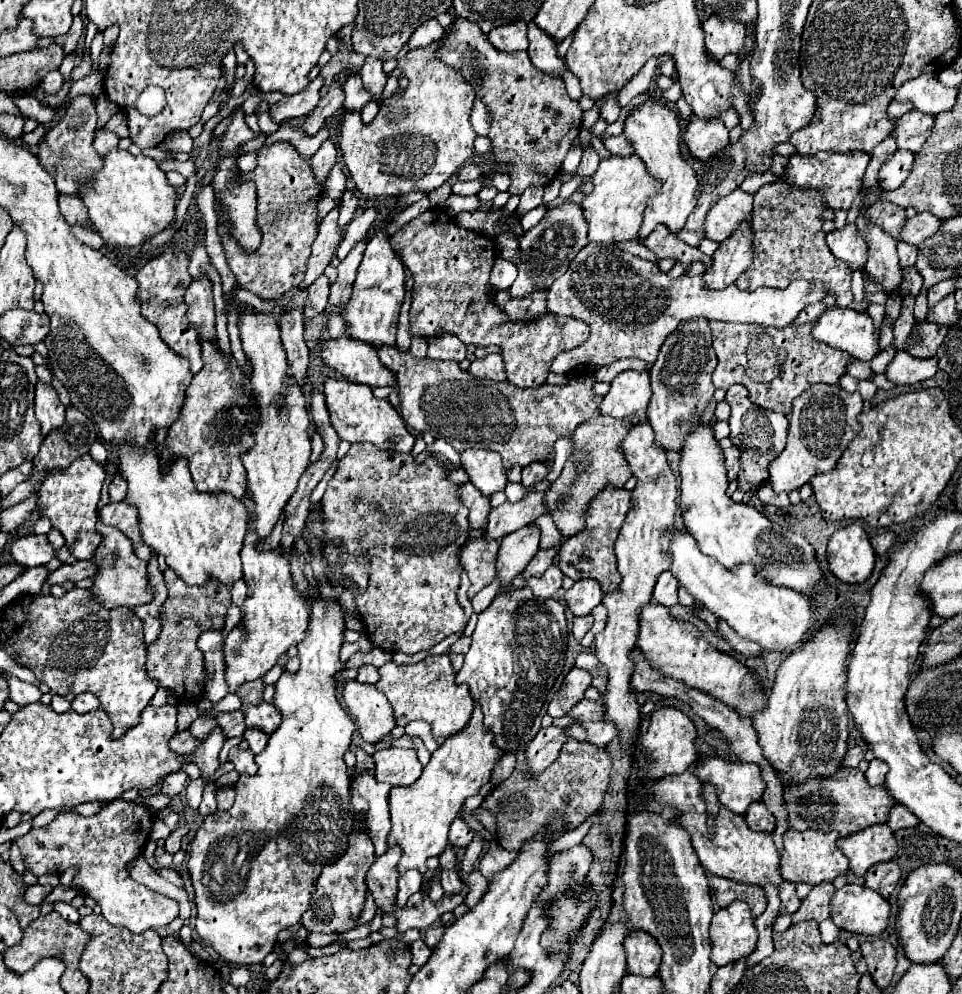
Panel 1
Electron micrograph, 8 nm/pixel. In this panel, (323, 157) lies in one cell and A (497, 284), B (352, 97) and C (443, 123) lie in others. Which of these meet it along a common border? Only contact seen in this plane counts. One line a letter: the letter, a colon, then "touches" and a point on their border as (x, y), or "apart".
A: apart
B: apart
C: touches (335, 143)

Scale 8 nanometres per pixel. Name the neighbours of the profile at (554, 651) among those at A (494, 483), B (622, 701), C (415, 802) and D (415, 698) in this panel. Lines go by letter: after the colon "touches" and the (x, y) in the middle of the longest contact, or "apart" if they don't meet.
A: apart
B: apart
C: touches (487, 730)
D: touches (466, 686)

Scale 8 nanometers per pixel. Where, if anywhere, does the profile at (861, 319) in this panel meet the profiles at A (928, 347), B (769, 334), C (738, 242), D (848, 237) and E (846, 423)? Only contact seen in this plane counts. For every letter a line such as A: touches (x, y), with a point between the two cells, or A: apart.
A: apart
B: touches (827, 343)
C: apart
D: apart
E: apart

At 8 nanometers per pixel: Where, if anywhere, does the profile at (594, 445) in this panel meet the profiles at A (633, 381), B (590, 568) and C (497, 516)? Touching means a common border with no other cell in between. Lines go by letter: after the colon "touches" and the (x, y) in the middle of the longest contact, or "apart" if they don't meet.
A: touches (618, 418)
B: touches (588, 510)
C: touches (546, 504)

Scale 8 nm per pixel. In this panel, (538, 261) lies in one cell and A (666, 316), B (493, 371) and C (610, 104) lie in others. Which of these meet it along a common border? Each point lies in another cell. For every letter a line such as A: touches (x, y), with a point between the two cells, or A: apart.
A: touches (569, 265)
B: apart
C: apart

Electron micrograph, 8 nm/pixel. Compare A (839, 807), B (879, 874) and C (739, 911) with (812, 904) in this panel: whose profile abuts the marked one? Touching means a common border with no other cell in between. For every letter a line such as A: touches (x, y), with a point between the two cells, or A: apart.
A: apart
B: apart
C: apart

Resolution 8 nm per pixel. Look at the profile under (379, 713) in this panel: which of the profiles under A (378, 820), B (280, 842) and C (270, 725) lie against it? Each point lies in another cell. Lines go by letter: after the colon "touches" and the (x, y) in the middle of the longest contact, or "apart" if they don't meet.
A: apart
B: touches (352, 718)
C: apart

